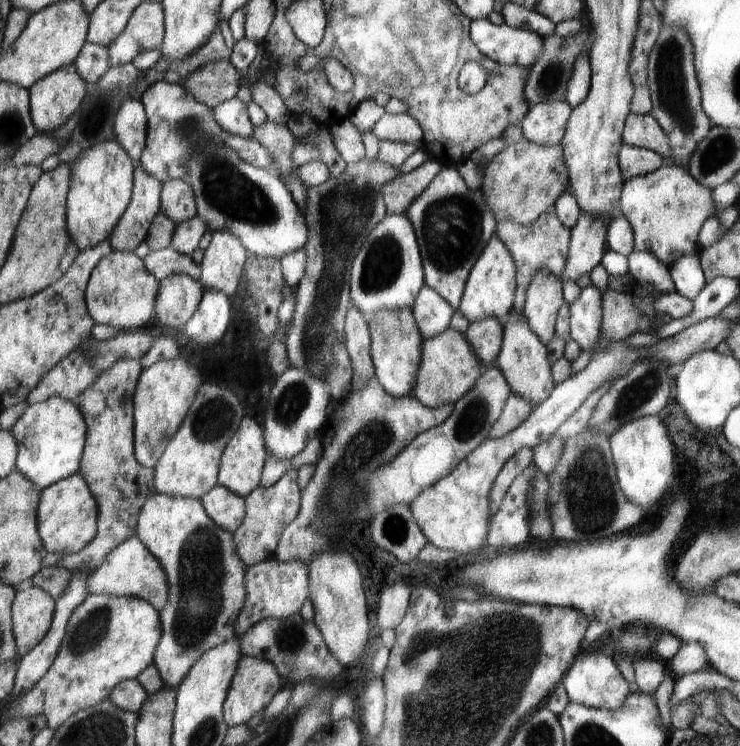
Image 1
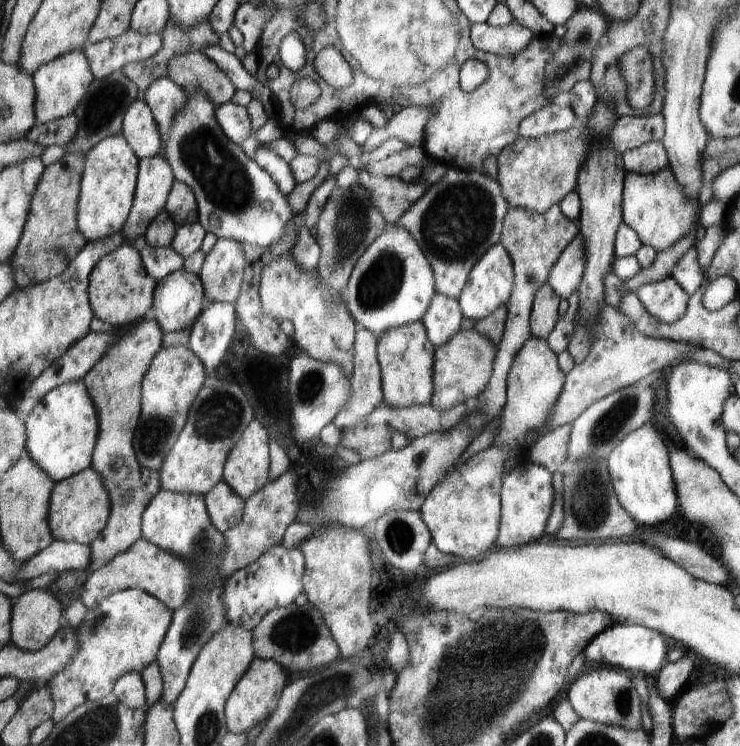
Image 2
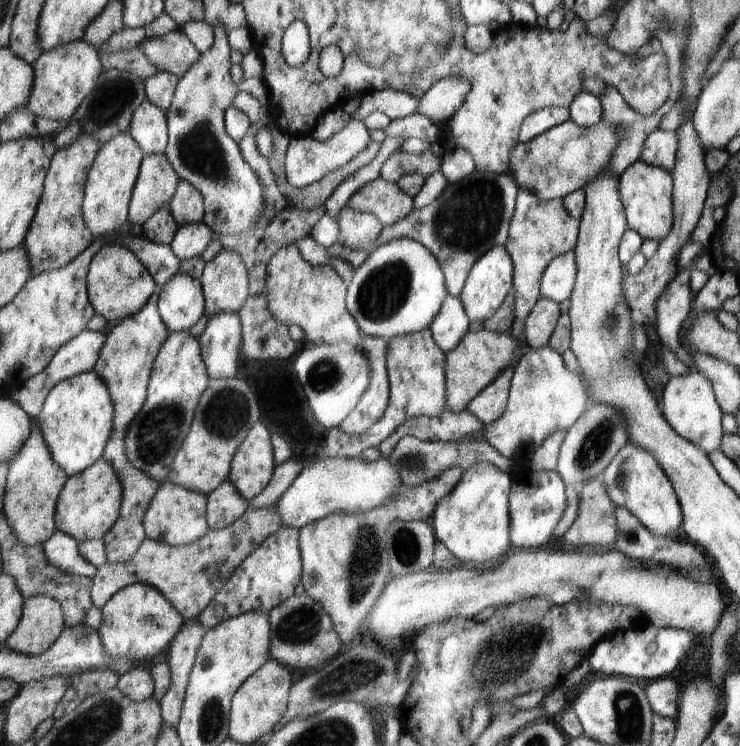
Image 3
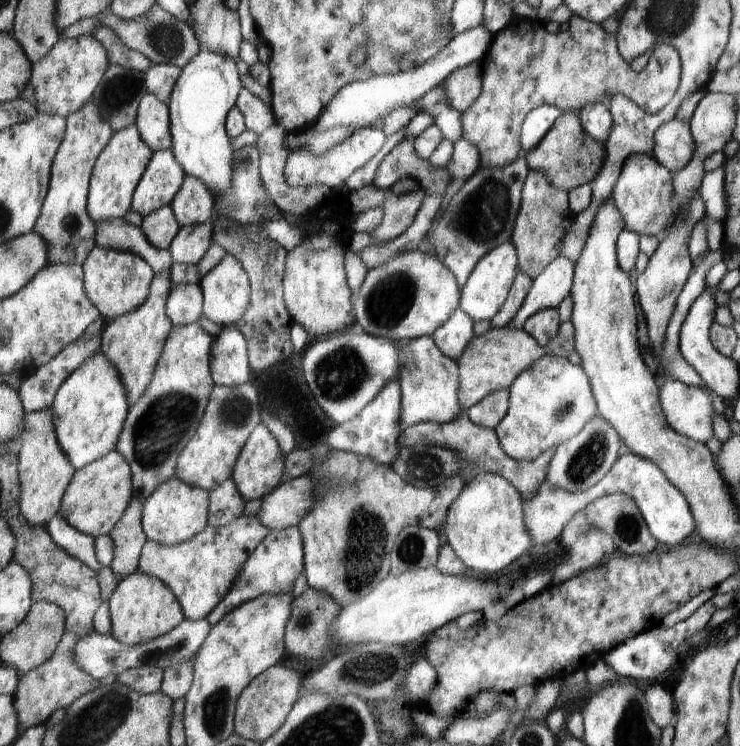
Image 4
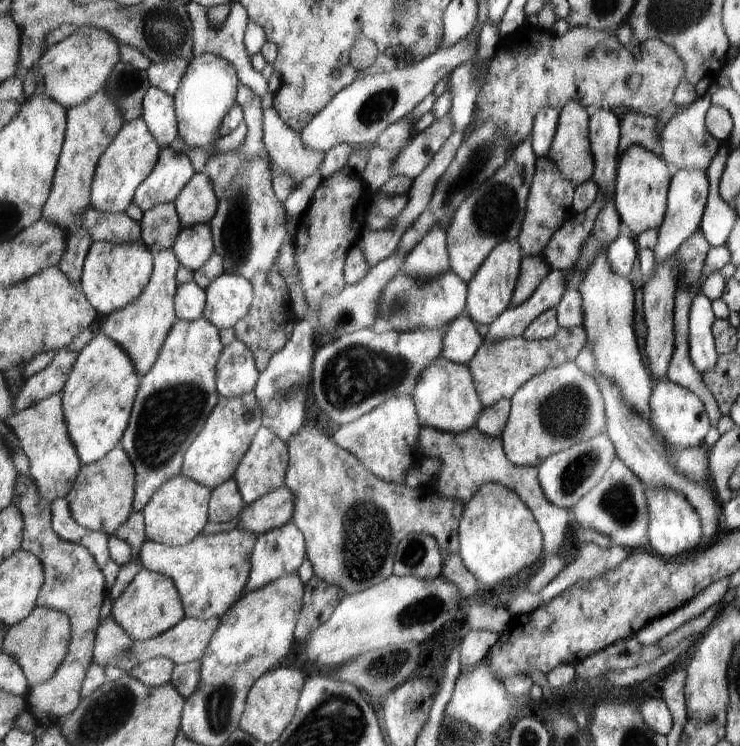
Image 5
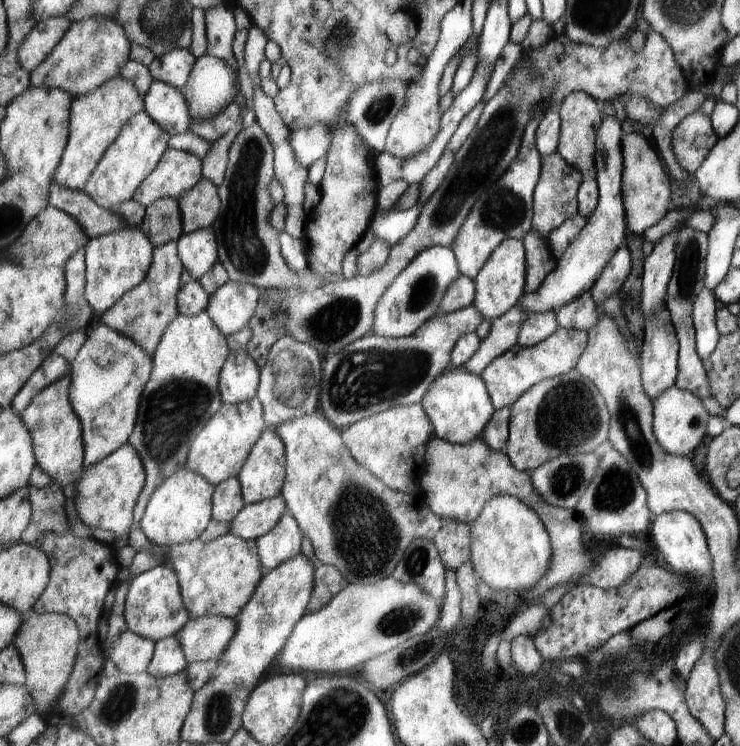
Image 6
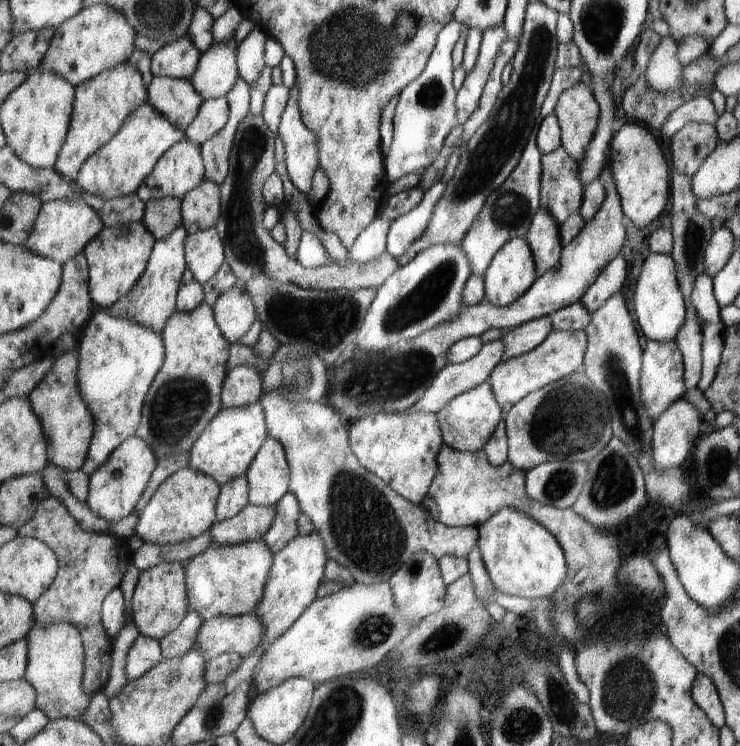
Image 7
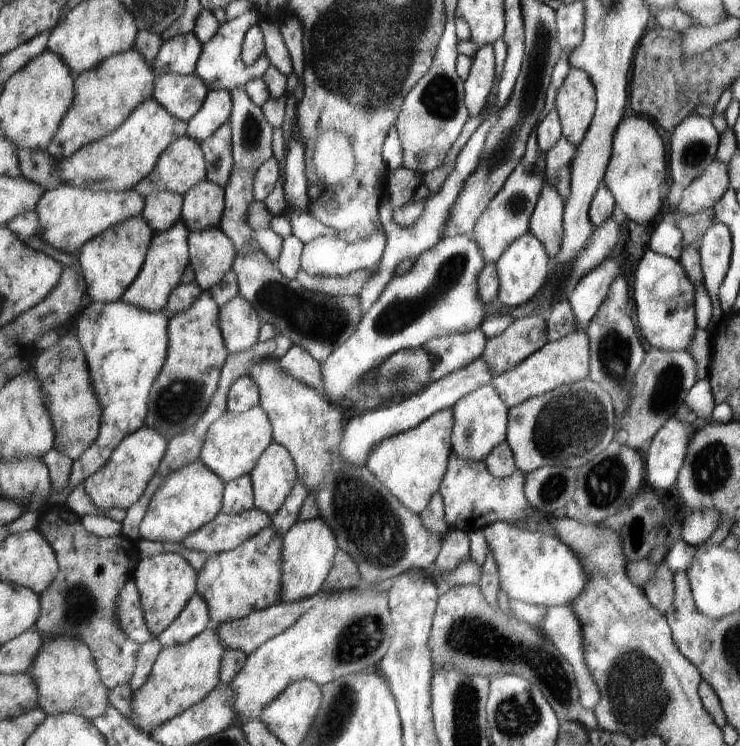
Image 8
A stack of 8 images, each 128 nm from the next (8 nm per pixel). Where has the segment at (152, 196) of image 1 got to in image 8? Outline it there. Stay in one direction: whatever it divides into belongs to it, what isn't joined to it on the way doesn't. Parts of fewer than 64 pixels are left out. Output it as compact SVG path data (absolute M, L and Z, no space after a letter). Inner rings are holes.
M187 136L167 148L155 170L135 190L144 197L166 190L184 195L207 180L207 161L201 143Z

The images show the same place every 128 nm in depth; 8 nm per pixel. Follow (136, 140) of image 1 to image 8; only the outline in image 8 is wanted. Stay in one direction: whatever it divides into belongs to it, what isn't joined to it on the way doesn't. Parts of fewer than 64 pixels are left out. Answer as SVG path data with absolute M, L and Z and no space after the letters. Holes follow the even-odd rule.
M163 74L156 78L154 98L179 120L189 122L201 109L210 93L200 76Z

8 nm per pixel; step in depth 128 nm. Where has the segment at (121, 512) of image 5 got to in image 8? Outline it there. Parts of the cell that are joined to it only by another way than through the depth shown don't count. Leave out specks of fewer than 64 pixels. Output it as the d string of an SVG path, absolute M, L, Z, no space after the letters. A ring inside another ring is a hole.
M147 425L130 434L115 449L111 460L99 472L84 482L84 490L90 497L92 504L99 510L129 510L131 506L137 504L153 480L153 476L157 474L159 464L167 454L169 443L165 436L161 436L157 430L153 430Z

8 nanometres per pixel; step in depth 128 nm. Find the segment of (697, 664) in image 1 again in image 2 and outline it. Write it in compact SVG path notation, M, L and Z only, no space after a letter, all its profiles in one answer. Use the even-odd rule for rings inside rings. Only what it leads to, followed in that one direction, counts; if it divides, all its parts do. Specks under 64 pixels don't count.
M684 652L683 656L675 662L665 660L663 666L656 672L655 692L668 706L671 706L674 699L683 691L685 681L695 670L693 660L693 655Z

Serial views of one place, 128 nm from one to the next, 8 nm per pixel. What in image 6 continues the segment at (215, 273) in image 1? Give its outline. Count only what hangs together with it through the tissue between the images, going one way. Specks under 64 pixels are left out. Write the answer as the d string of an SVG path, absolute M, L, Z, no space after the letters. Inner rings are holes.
M229 281L210 295L207 312L228 337L249 326L259 304L260 290L253 284Z

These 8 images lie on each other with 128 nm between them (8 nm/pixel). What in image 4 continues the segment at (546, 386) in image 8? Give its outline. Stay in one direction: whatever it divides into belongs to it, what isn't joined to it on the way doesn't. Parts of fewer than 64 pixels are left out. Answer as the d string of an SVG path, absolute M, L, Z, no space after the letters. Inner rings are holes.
M566 321L560 327L559 333L547 345L538 342L524 329L509 329L495 327L484 336L477 336L467 348L458 362L462 374L462 390L460 401L464 410L479 405L485 398L499 390L511 389L514 383L544 357L555 356L568 359L575 350L574 326Z

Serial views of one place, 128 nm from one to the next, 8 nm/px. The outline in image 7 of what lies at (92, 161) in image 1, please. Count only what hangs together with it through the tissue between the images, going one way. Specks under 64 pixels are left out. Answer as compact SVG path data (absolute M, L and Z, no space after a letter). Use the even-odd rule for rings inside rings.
M148 102L131 114L107 146L103 146L83 164L76 182L87 194L94 194L103 200L131 196L154 172L159 159L185 138L186 132L173 126L172 122L159 114L159 111Z

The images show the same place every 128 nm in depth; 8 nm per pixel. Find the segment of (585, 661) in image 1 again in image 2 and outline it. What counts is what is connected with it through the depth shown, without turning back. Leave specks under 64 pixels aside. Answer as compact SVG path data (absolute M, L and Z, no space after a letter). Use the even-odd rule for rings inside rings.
M601 666L599 669L589 670L587 674L579 674L570 682L563 695L571 702L573 712L583 720L591 720L603 726L621 726L625 730L637 730L646 725L640 698L627 673L619 669Z

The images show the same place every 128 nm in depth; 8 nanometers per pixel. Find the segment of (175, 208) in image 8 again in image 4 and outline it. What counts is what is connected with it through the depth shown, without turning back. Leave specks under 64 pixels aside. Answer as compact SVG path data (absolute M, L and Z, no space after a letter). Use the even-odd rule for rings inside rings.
M166 205L145 217L141 228L152 246L170 250L183 227L175 217L174 208Z

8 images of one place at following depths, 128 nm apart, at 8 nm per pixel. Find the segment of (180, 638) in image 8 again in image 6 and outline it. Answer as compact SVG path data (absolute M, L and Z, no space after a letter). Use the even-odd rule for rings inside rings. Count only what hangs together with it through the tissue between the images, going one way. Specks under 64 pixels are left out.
M173 635L156 643L155 654L147 673L157 678L165 678L165 676L175 676L183 672L187 666L181 640L179 636Z

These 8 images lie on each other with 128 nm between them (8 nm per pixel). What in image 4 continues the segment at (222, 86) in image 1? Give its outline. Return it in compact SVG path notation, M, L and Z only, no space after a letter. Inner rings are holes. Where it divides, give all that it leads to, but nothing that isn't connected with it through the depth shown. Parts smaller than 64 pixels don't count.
M159 3L155 4L145 16L139 16L139 18L132 18L131 20L119 18L119 15L110 9L105 10L97 18L101 18L103 25L115 30L128 48L141 52L152 65L176 65L183 68L197 54L200 54L201 47L194 28L167 12Z

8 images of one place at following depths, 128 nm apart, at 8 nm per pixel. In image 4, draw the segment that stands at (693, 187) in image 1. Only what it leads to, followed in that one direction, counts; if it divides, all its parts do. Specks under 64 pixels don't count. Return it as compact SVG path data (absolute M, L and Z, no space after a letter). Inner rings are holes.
M645 154L630 155L624 162L611 192L611 204L622 216L625 229L635 235L661 236L674 220L672 173Z

